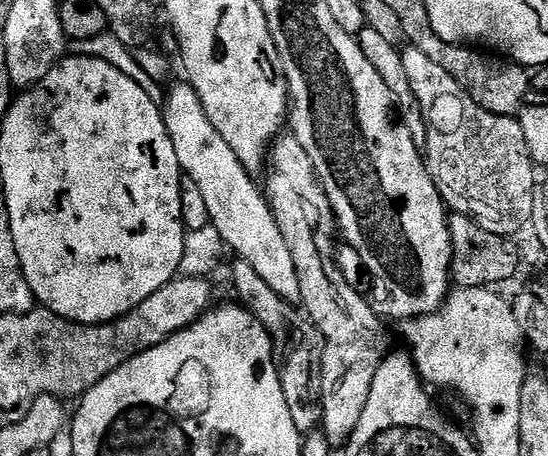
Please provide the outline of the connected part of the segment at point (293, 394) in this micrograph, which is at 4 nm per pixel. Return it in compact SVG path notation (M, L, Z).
M243 258L233 259L234 267L230 278L234 281L234 294L239 303L245 306L268 332L274 345L274 363L280 376L280 388L284 388L284 400L288 403L288 413L298 433L305 436L315 433L321 427L324 416L322 403L322 381L324 380L324 348L326 341L313 322L301 309L286 302Z

